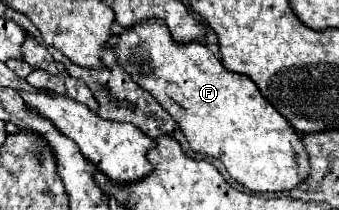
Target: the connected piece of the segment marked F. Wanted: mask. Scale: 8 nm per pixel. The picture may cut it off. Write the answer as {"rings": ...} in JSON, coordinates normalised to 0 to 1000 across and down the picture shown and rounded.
{"rings":[[[419,105],[354,171],[336,248],[354,314],[383,343],[395,390],[437,429],[531,590],[560,705],[661,771],[673,829],[743,914],[855,914],[909,848],[914,752],[879,629],[796,486],[785,486],[785,467],[773,467],[761,410],[732,362],[667,333],[602,210],[560,200],[549,219],[525,219],[501,181],[484,105]]]}

